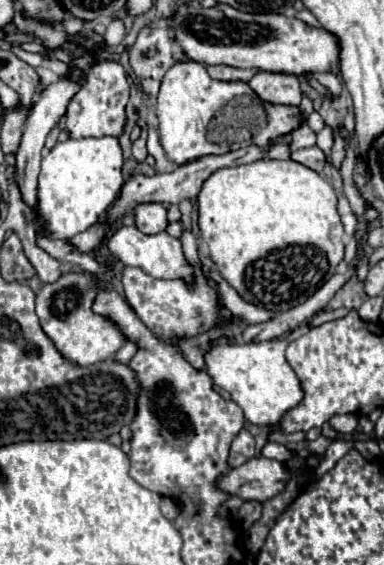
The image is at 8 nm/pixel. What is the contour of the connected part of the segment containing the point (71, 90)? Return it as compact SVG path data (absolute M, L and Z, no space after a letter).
M60 77L60 81L50 83L44 87L42 97L34 103L34 107L30 109L28 121L26 121L26 129L22 135L22 143L16 155L16 167L18 167L18 175L16 181L20 185L20 193L24 197L24 201L34 209L36 207L36 181L38 181L38 173L40 173L40 161L42 161L42 149L44 149L44 141L46 135L50 133L50 129L60 121L60 117L66 113L66 107L70 103L70 99L80 91L80 85L68 77Z

